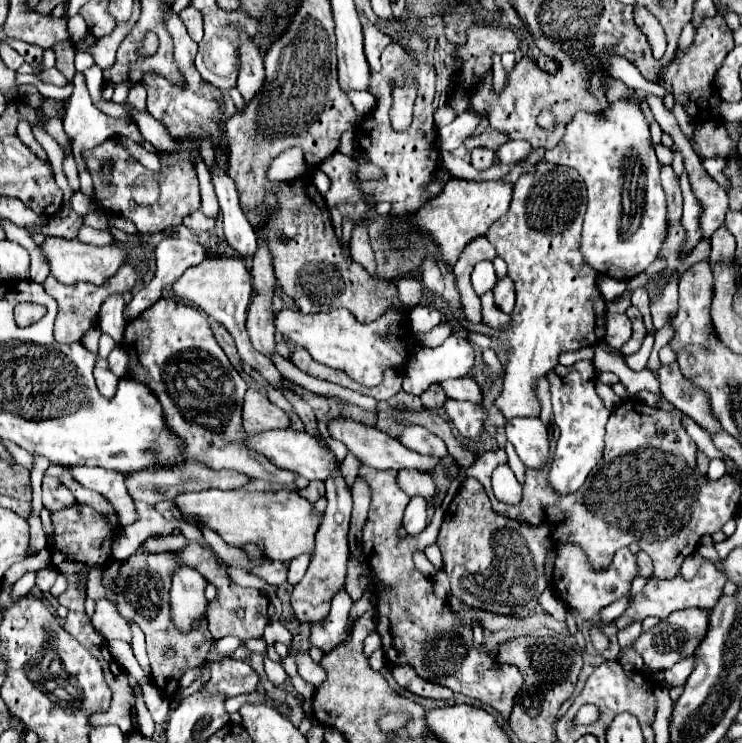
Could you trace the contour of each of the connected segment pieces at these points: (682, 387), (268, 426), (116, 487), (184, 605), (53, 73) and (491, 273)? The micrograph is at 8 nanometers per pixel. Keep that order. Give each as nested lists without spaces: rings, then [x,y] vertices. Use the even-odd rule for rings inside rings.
[[[677,362],[659,368],[659,382],[661,382],[661,394],[671,404],[675,404],[683,414],[691,416],[701,428],[705,428],[709,434],[721,430],[719,422],[713,418],[709,410],[709,400],[705,392],[695,388],[689,380],[683,378]]]
[[[247,390],[245,402],[243,402],[243,428],[245,432],[265,432],[265,430],[275,430],[275,428],[287,428],[289,426],[289,416],[269,402],[267,396],[259,394],[257,390]]]
[[[73,468],[73,478],[83,484],[89,490],[99,492],[105,496],[115,512],[119,514],[119,520],[123,526],[135,522],[135,506],[131,496],[127,494],[127,488],[123,484],[125,476],[119,476],[119,472],[111,472],[107,468]]]
[[[179,566],[173,574],[173,584],[169,590],[171,620],[181,632],[191,632],[197,622],[203,620],[209,600],[205,598],[207,580],[189,566]]]
[[[51,68],[51,70],[45,70],[37,76],[41,82],[47,82],[47,84],[55,84],[55,86],[65,86],[67,80],[61,76],[61,72],[57,72],[57,68]]]
[[[483,260],[483,262],[475,264],[475,268],[471,272],[471,282],[473,282],[473,290],[477,296],[483,296],[492,290],[498,282],[492,262]]]

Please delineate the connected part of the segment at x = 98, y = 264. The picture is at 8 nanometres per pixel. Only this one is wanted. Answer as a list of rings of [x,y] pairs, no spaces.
[[[47,236],[45,242],[39,248],[41,248],[41,252],[47,258],[51,274],[61,284],[77,284],[77,282],[103,284],[125,262],[123,250],[117,248],[115,244],[109,244],[109,246],[91,246],[91,244],[83,244],[79,240],[67,240],[67,238],[57,238],[57,236]]]

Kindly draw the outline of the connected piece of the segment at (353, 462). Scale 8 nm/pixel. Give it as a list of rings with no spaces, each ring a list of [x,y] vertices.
[[[347,454],[347,458],[341,462],[341,474],[347,474],[347,488],[353,486],[355,478],[357,478],[357,468],[359,468],[359,460],[353,454]]]

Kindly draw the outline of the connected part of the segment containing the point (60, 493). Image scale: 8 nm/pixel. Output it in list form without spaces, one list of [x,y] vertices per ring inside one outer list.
[[[43,478],[43,506],[47,506],[49,512],[59,512],[75,504],[77,500],[73,492],[69,492],[69,488],[59,478]]]

